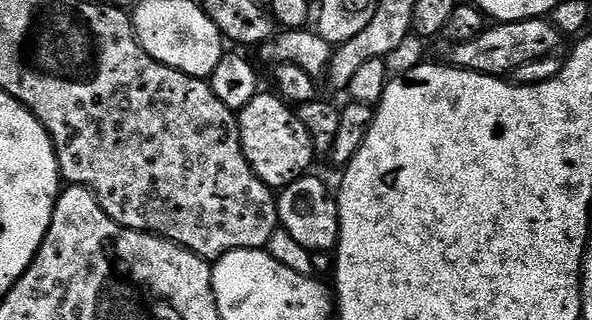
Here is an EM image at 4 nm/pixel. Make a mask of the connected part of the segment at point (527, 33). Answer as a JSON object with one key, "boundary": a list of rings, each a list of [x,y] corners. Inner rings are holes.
{"boundary":[[[548,17],[528,18],[522,22],[502,22],[490,25],[475,40],[450,45],[448,61],[458,70],[470,70],[494,76],[509,76],[518,66],[533,62],[536,58],[556,55],[557,45],[563,42],[563,35],[553,27]]]}

